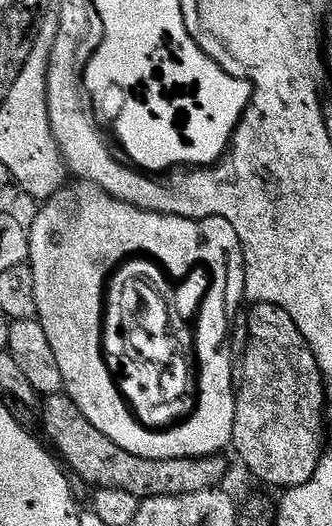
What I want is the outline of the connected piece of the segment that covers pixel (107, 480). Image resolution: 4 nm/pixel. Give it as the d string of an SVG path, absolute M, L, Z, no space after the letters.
M64 392L46 396L44 409L45 433L50 441L48 444L56 450L71 473L73 468L72 476L93 485L94 490L118 489L144 499L199 495L199 491L211 491L224 486L225 476L229 473L224 456L143 459L139 455L131 455L131 451L123 451L119 443L107 439L107 435L103 435L103 431L99 431L99 427L95 427L95 423L91 423L91 419L87 419L87 415L83 415L83 411L79 411L79 407L75 407L73 400Z

